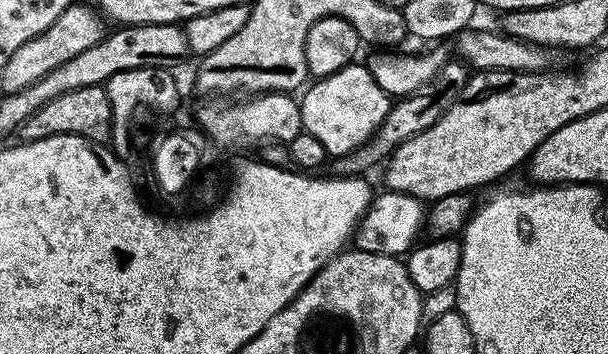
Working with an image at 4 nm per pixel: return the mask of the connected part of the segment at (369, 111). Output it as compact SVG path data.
M353 63L334 75L313 80L303 93L304 97L299 98L303 132L322 142L322 147L326 147L332 159L346 155L369 141L386 119L390 108L388 94L378 87L364 63Z

